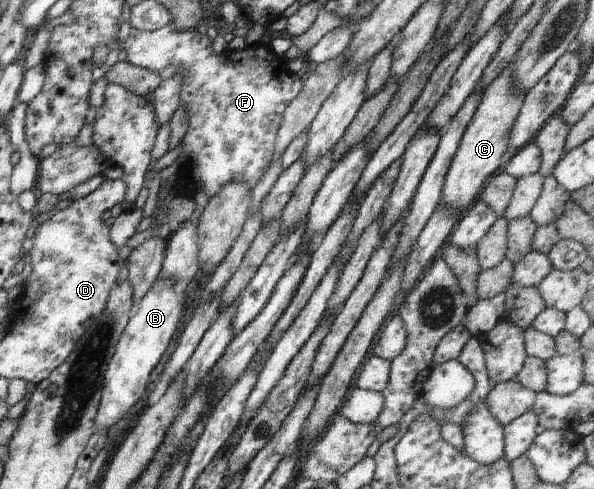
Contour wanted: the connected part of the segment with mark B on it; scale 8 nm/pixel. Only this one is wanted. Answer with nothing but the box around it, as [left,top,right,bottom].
[95,275,184,430]

